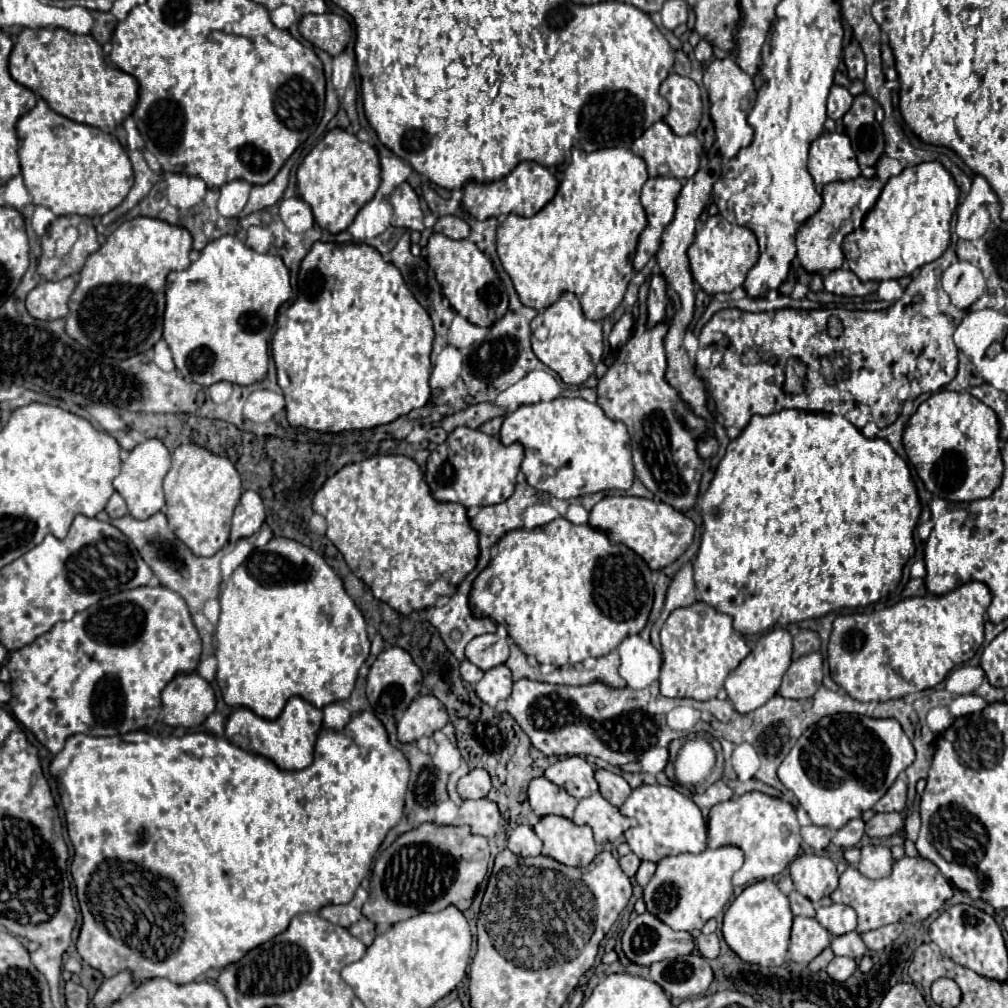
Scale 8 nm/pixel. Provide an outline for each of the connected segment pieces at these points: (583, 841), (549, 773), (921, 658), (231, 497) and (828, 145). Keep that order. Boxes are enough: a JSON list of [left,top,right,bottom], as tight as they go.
[[534,817,598,867],[544,757,598,799],[828,581,992,701],[162,445,242,557],[808,131,860,185]]

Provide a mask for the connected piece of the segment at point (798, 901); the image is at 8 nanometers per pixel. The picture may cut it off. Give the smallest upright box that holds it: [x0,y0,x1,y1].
[788,891,814,917]

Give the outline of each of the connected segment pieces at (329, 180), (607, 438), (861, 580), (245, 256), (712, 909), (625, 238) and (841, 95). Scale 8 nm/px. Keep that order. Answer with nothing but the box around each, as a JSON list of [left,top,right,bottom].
[[296,129,380,233],[500,397,634,499],[694,409,920,635],[164,235,290,385],[644,847,744,931],[496,147,646,321],[828,85,854,121]]

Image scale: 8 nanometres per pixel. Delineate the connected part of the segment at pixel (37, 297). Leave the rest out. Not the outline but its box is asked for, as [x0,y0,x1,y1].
[26,277,76,321]

